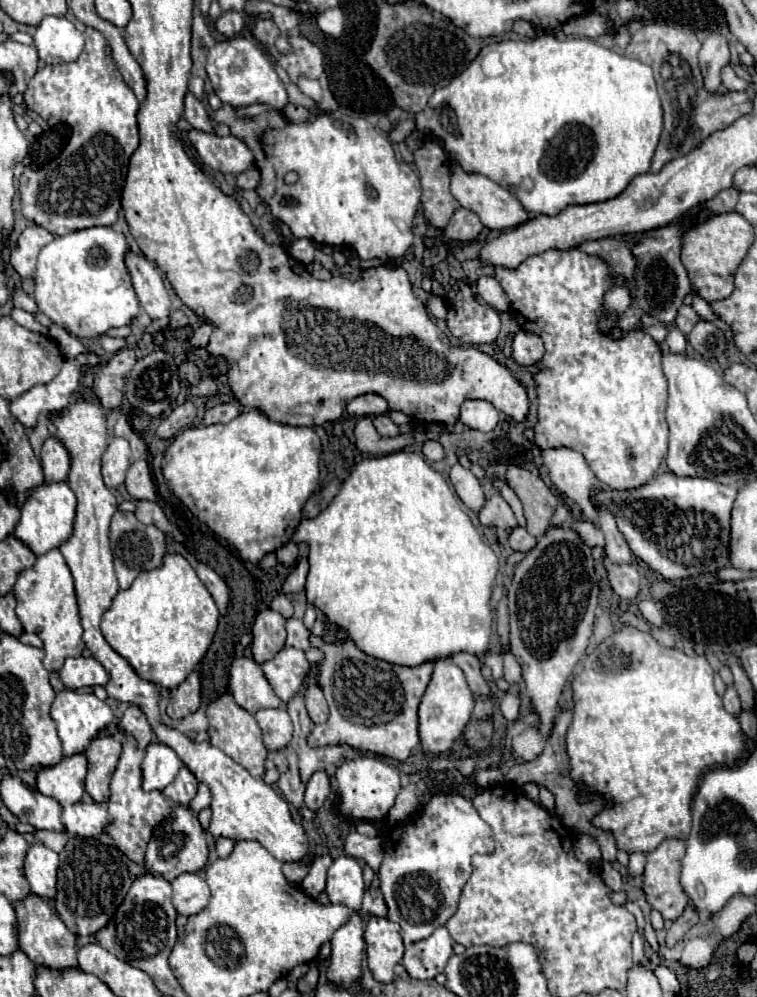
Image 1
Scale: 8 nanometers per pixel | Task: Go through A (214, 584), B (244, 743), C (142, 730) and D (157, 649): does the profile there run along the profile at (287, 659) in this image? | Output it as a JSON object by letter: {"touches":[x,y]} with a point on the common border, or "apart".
{"A":"apart","B":"apart","C":"apart","D":"apart"}

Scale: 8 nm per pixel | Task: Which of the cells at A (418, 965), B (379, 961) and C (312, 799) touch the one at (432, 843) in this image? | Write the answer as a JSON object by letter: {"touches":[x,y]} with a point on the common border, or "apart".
{"A":{"touches":[426,937]},"B":{"touches":[399,927]},"C":"apart"}

